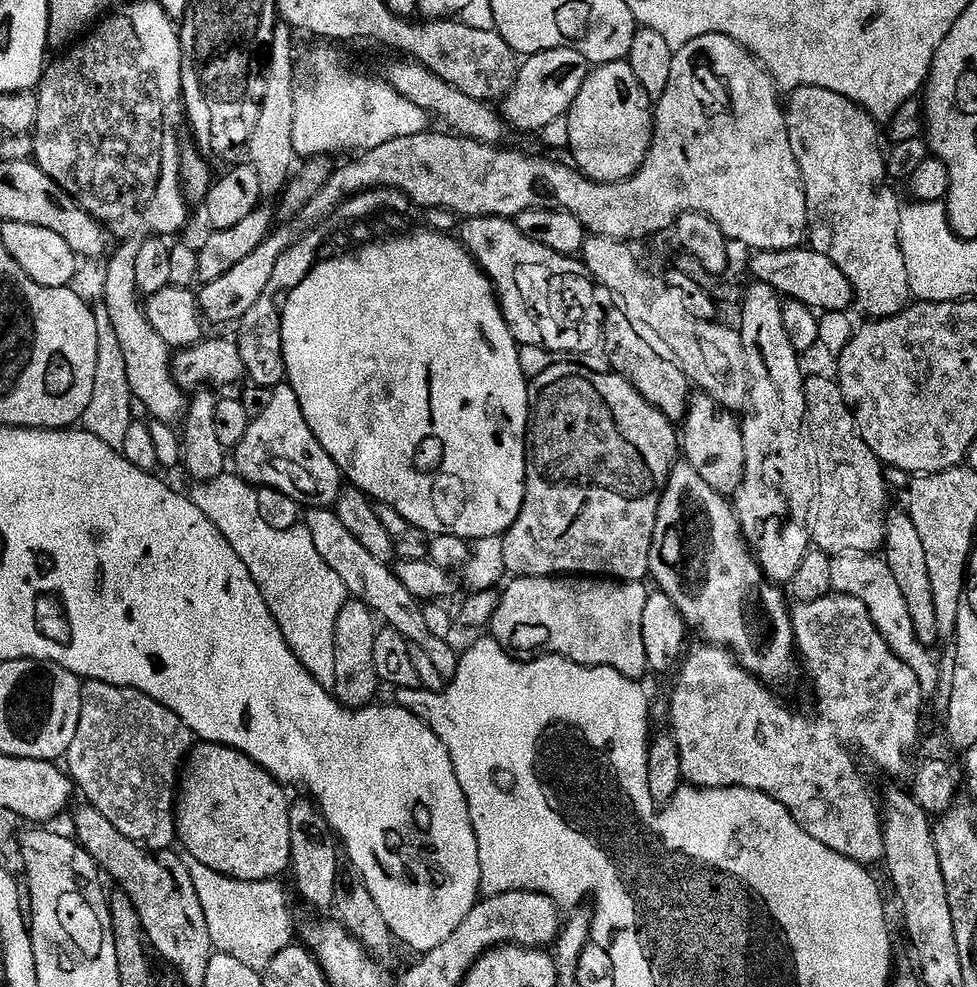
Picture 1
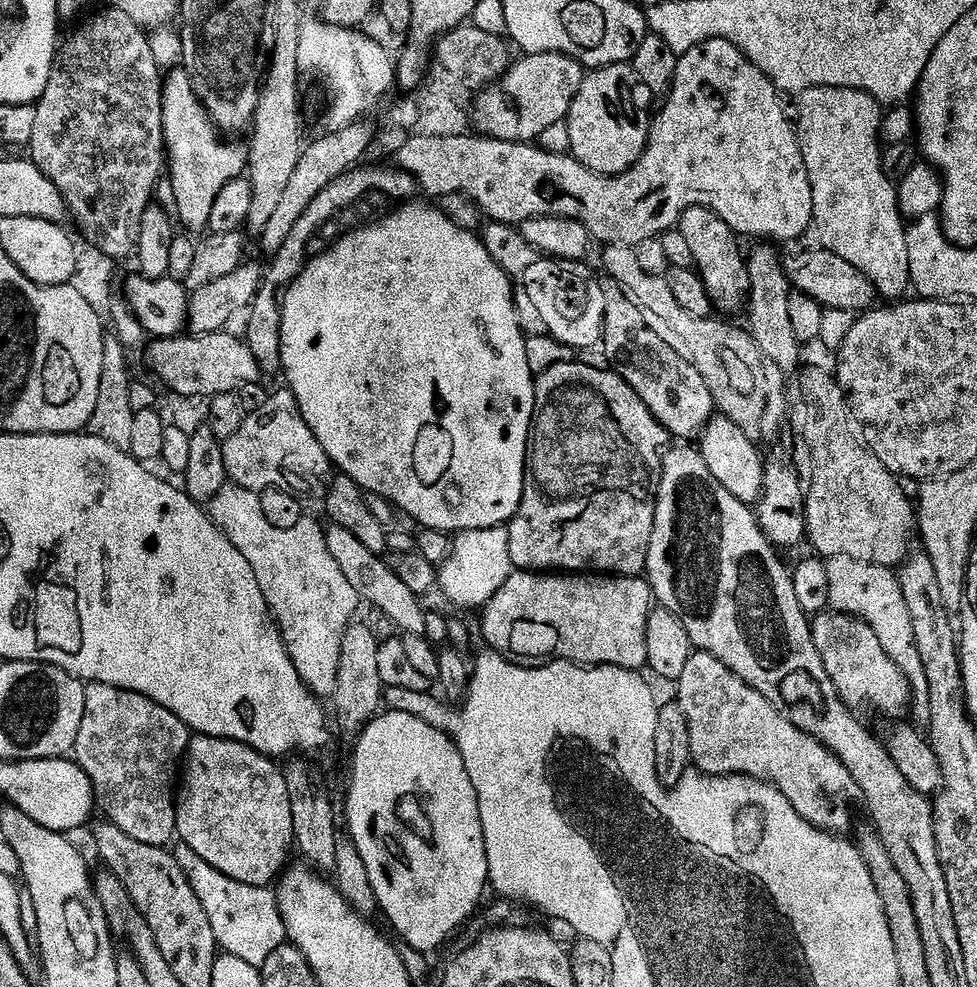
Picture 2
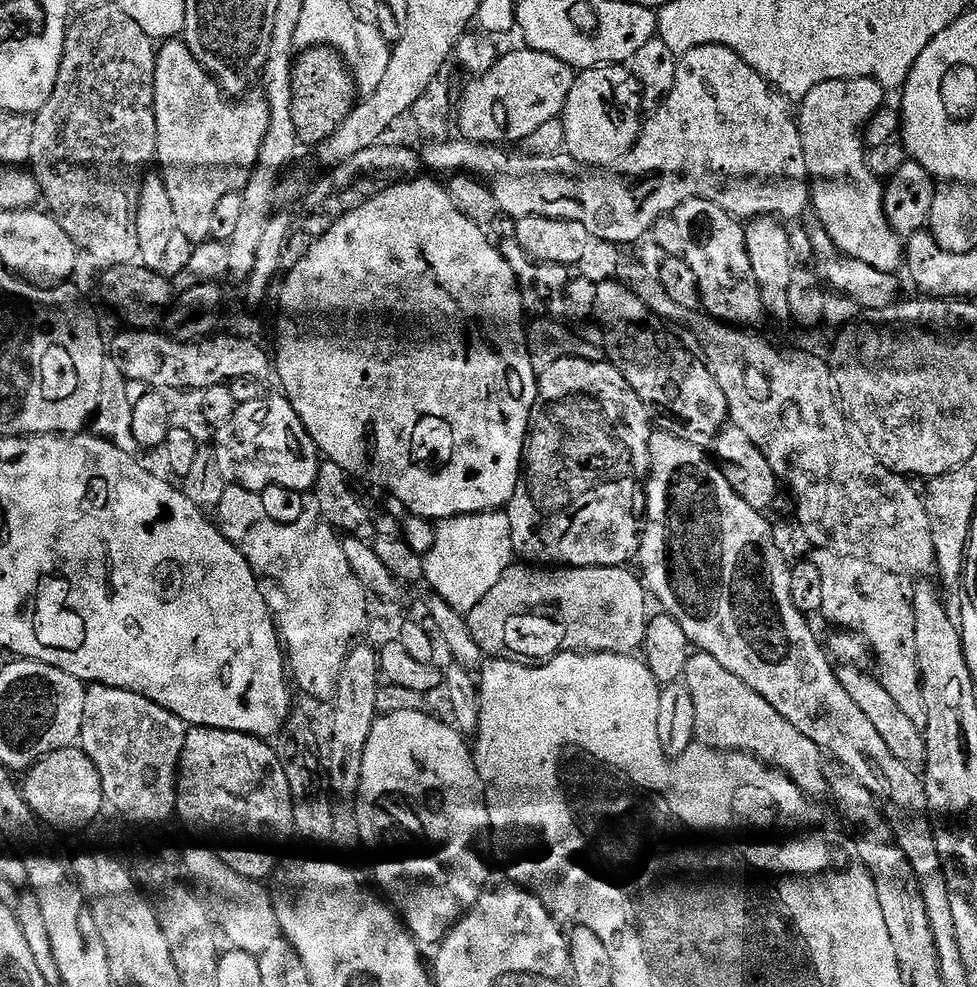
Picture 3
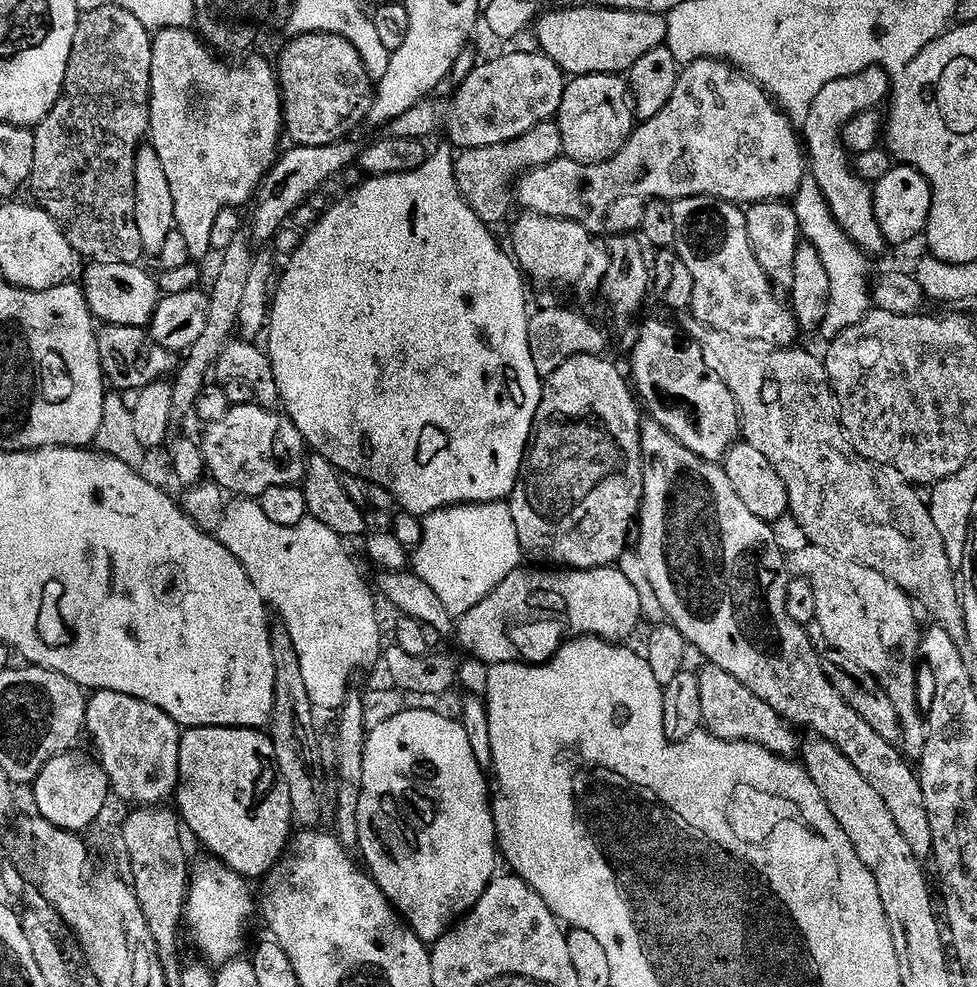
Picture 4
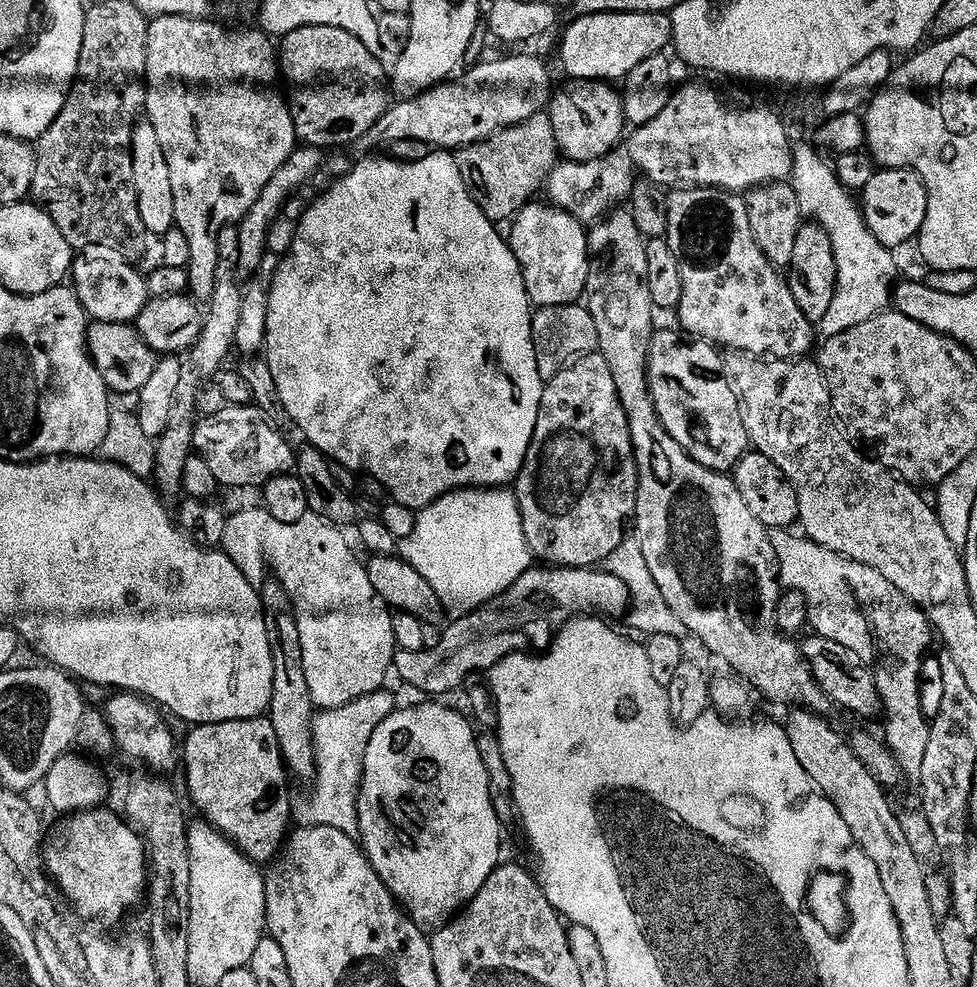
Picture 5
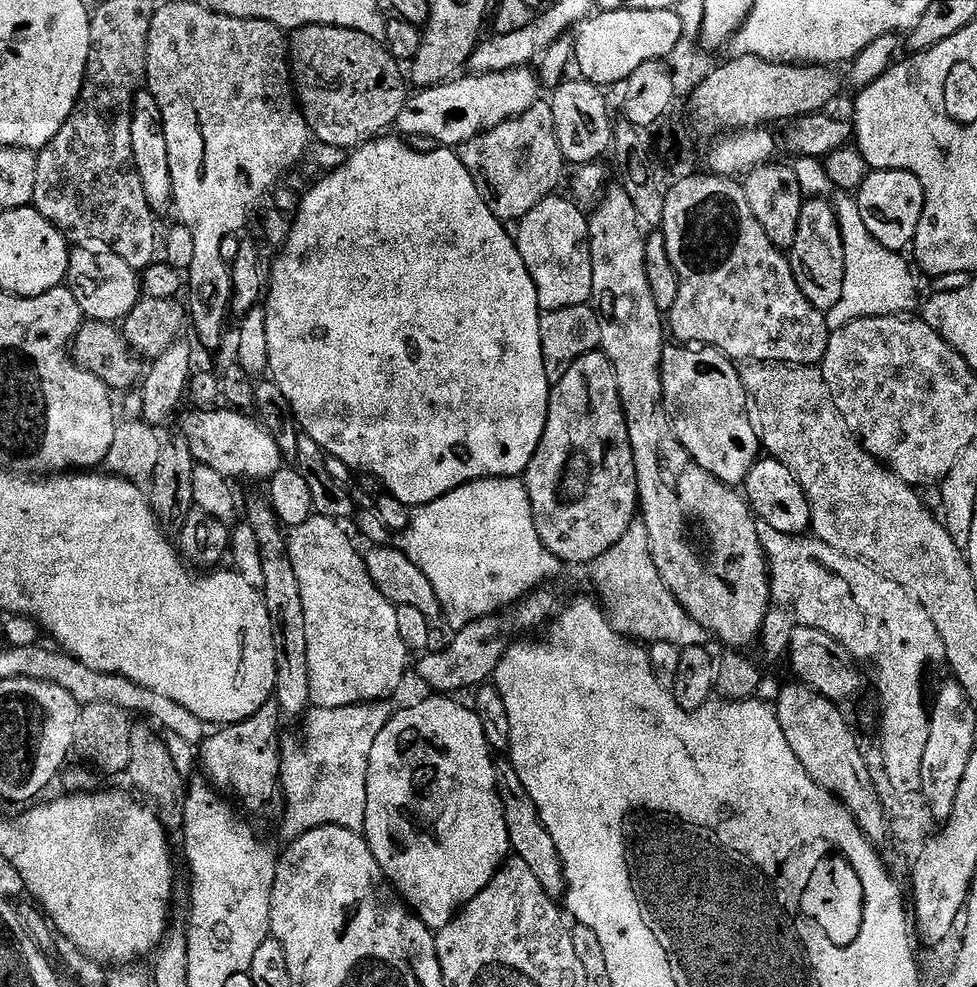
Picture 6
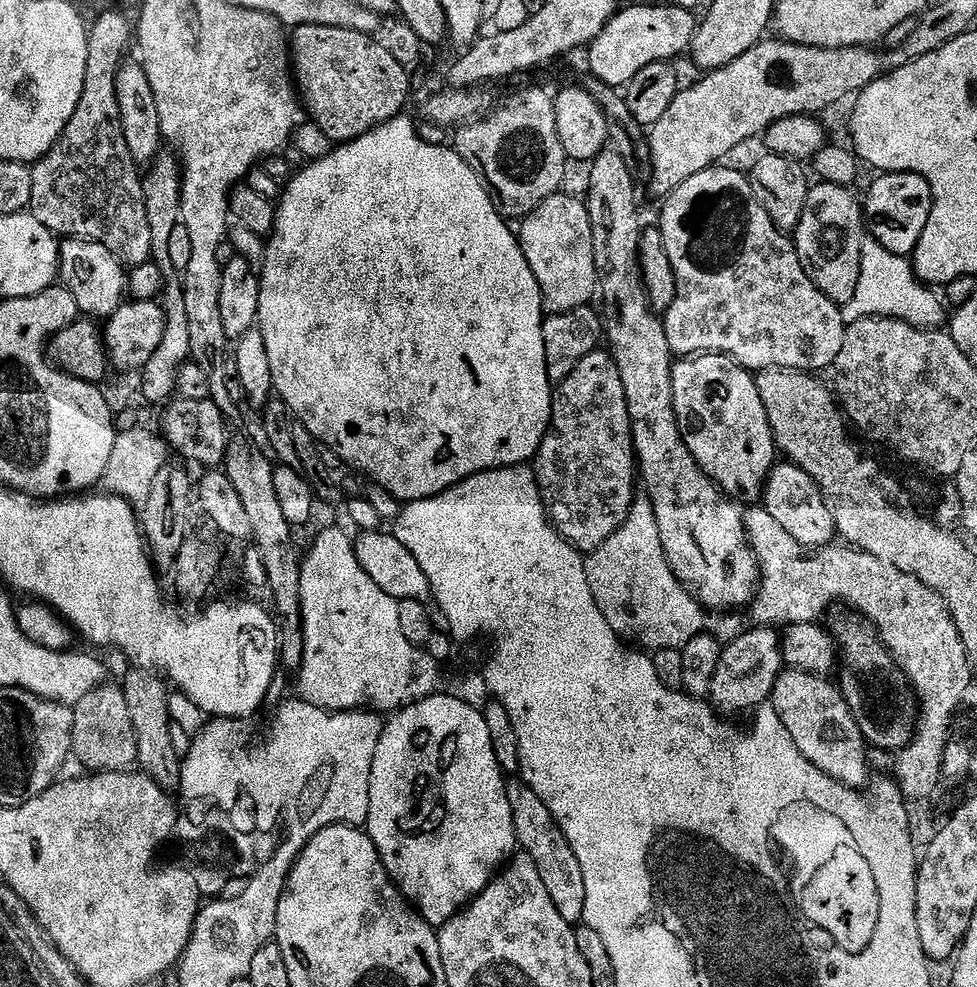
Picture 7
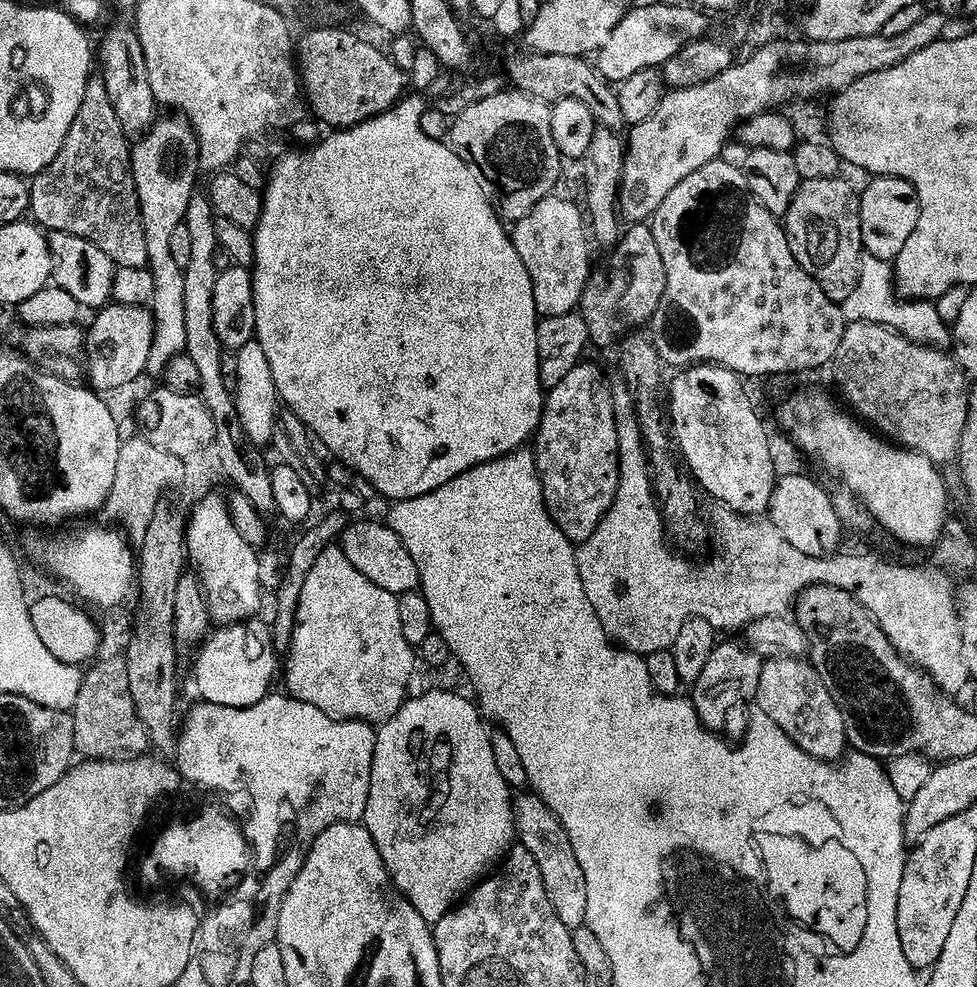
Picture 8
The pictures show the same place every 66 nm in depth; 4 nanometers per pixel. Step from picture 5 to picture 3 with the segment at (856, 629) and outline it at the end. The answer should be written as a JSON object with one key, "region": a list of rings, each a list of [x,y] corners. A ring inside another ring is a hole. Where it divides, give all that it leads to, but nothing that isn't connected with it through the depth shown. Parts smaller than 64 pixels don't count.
{"region":[[[816,550],[811,554],[811,563],[816,564],[818,574],[822,576],[822,610],[819,615],[836,624],[832,626],[837,629],[856,632],[871,651],[873,648],[877,652],[875,671],[878,673],[880,684],[886,694],[890,694],[890,698],[898,702],[898,707],[908,715],[910,722],[914,722],[914,726],[922,730],[928,721],[928,711],[924,705],[924,685],[920,682],[920,667],[914,646],[914,614],[909,593],[896,588],[897,581],[889,572],[865,560],[823,550]]]}

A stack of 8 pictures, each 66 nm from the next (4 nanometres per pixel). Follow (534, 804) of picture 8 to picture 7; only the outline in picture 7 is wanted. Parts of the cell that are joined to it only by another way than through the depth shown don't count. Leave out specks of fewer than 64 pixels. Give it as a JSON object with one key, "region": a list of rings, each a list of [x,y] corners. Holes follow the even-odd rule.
{"region":[[[512,778],[505,783],[504,789],[510,802],[517,845],[532,859],[534,866],[538,868],[538,874],[542,874],[546,894],[550,894],[558,914],[562,914],[568,924],[579,925],[584,915],[584,890],[572,847],[566,842],[546,802],[542,802],[542,798],[534,794],[529,784],[524,783],[523,779]]]}

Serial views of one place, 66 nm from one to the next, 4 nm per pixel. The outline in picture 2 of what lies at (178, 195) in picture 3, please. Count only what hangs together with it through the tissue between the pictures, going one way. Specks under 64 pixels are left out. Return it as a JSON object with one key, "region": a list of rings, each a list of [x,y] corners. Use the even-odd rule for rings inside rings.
{"region":[[[172,70],[163,77],[162,126],[166,149],[166,172],[174,190],[174,216],[188,228],[207,229],[214,198],[222,194],[222,186],[241,179],[248,166],[248,148],[227,144],[203,102],[198,98],[192,77],[183,70]]]}

